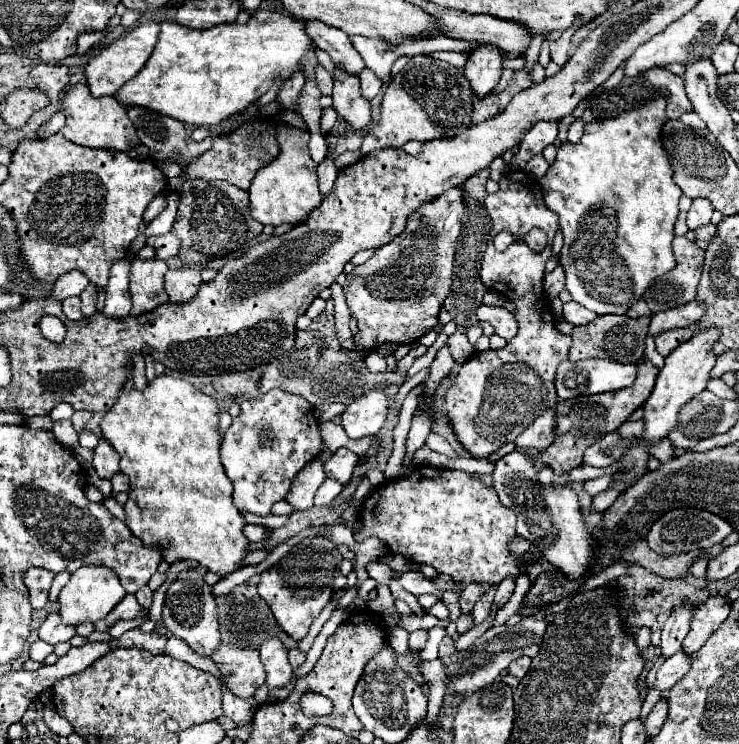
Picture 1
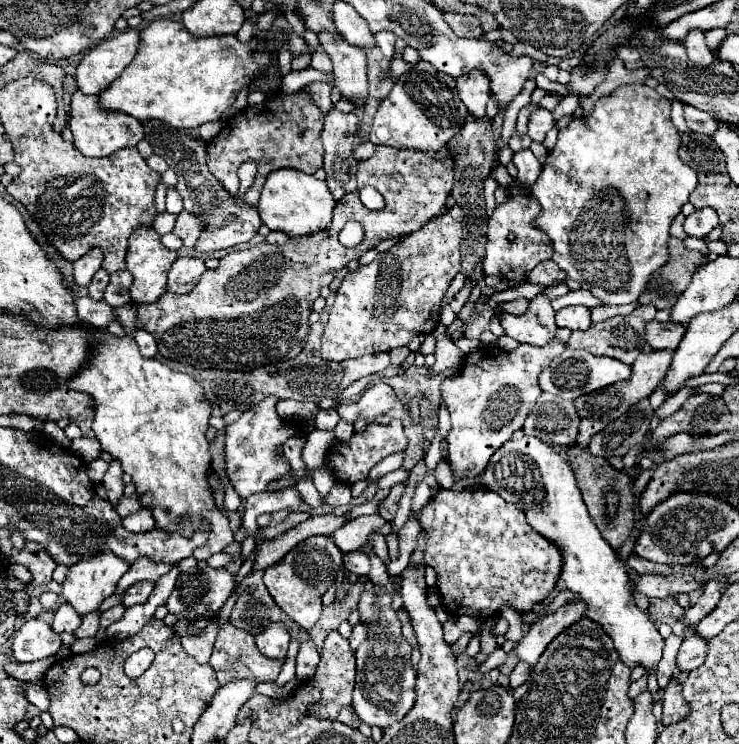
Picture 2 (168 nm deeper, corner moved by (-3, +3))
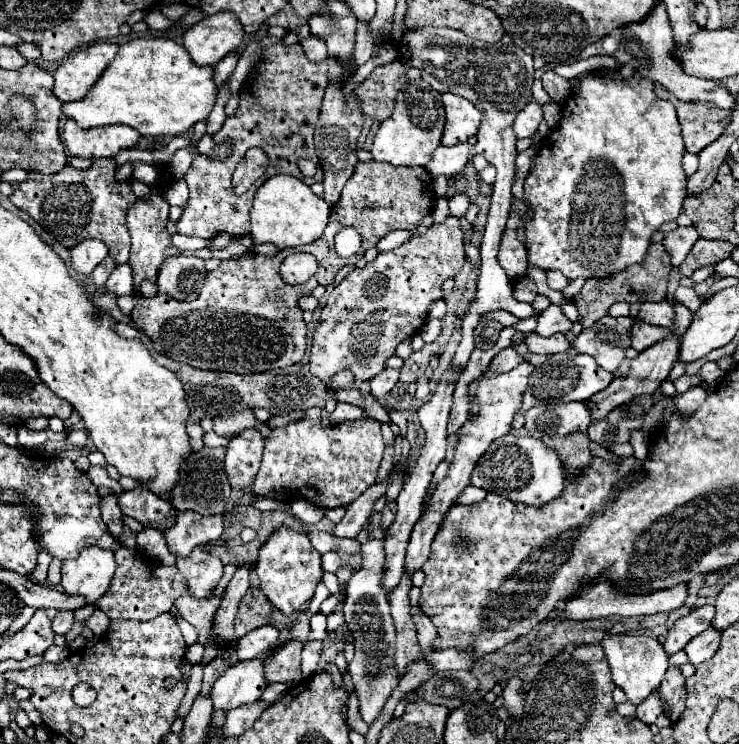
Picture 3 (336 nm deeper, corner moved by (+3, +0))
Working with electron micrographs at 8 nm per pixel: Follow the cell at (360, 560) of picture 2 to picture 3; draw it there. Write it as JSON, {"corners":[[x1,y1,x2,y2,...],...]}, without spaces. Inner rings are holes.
{"corners":[[338,552,322,554,322,566,324,566,324,572,338,572,338,568,340,568,340,554]]}

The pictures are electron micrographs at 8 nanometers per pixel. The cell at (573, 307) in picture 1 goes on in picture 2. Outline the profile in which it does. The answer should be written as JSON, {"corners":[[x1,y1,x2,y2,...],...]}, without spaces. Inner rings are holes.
{"corners":[[564,307,556,313,556,325,570,331,584,331,590,327,590,311,586,307]]}

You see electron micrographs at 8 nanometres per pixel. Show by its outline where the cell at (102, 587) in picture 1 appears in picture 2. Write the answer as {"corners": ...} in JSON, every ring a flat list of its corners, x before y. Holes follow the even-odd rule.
{"corners":[[102,551,102,555,84,559,68,569,62,595,78,615,98,611,100,603,114,593,116,583,128,571,128,567,130,565,124,559,118,559,118,555]]}

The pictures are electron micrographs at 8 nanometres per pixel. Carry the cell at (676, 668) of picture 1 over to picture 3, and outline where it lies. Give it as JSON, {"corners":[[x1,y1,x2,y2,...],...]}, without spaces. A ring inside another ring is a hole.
{"corners":[[708,628,702,634,698,634,696,638,692,638,692,642,686,644,684,652,686,652,690,664,698,666,698,664,706,662,708,658,712,658,712,654,716,654,718,644,720,644,720,632,714,628]]}

